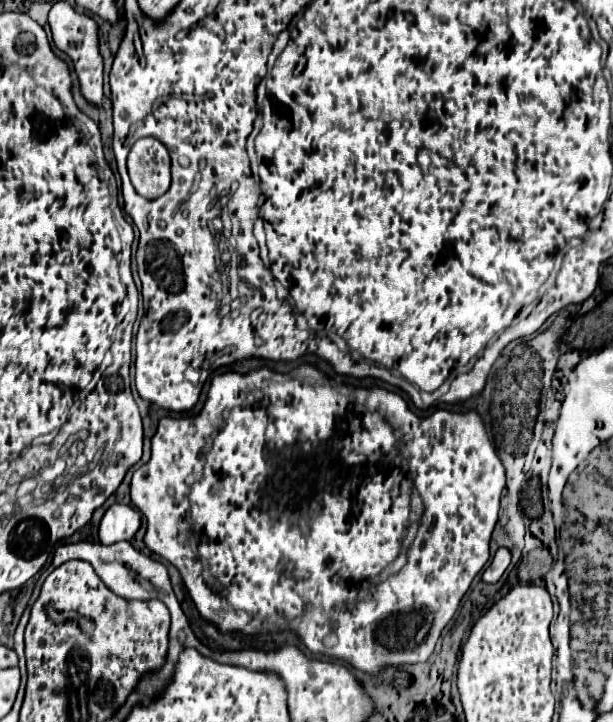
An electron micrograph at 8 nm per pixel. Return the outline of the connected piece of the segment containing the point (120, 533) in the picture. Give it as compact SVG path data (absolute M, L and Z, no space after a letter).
M113 504L99 526L99 540L103 544L115 544L121 540L131 540L141 526L141 514L125 504Z

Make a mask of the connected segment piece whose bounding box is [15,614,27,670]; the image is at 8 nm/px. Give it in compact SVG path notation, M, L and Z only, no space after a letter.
M27 614L21 618L21 622L19 622L19 626L17 626L17 630L15 630L15 652L19 654L19 660L21 660L21 670L23 670L23 628L25 628L25 624L27 624Z

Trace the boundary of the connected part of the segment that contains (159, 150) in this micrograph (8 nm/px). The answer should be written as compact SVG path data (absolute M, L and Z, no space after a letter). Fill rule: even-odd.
M157 138L137 140L129 152L127 168L135 190L145 198L159 198L171 186L169 152Z

